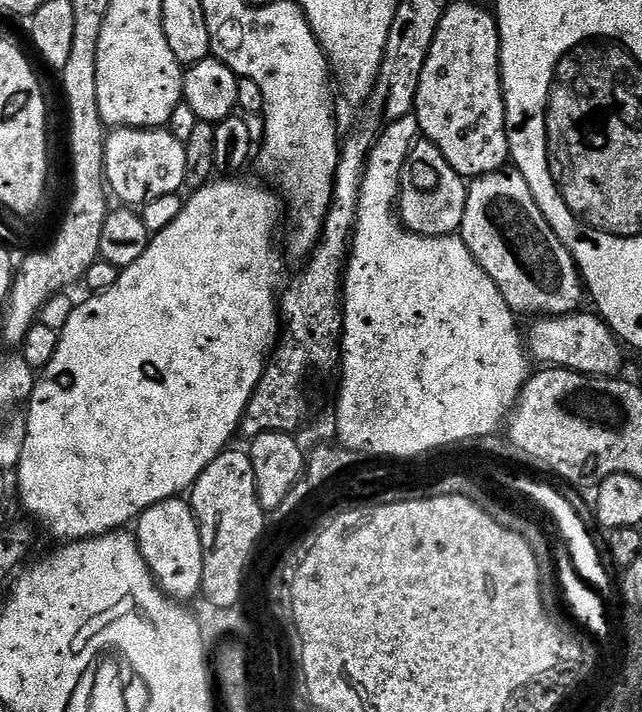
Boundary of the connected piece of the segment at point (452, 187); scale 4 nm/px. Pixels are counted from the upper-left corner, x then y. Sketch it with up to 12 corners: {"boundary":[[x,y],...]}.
{"boundary":[[417,139],[400,175],[398,215],[420,236],[459,233],[465,177]]}

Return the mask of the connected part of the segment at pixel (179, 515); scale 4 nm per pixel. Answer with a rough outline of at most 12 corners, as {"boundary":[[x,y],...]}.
{"boundary":[[187,499],[163,500],[134,524],[167,596],[201,595],[202,538]]}

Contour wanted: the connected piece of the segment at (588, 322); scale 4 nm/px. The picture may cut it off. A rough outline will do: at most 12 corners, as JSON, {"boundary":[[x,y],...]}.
{"boundary":[[599,315],[533,319],[531,359],[619,377],[625,345]]}

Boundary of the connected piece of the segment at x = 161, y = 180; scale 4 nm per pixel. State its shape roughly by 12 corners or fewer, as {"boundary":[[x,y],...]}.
{"boundary":[[167,127],[114,128],[104,179],[121,205],[184,188],[186,150]]}

